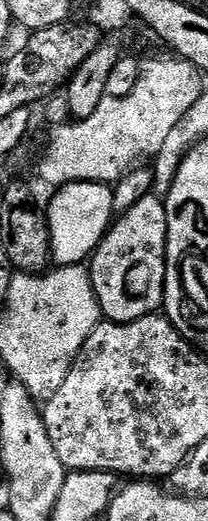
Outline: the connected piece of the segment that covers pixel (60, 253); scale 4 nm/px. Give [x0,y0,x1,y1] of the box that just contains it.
[47,182,115,266]

